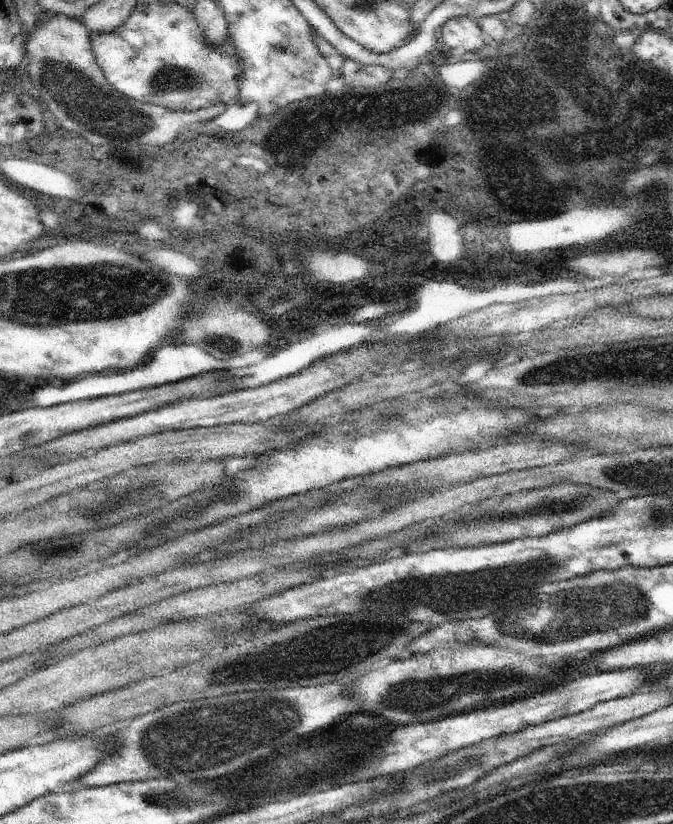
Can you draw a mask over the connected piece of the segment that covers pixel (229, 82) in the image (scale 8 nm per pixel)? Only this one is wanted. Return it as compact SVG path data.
M154 2L150 5L136 6L130 12L128 20L114 32L89 35L92 54L108 84L128 98L180 112L212 108L214 104L231 107L238 102L240 92L238 78L242 74L242 67L234 42L229 39L222 46L212 48L206 42L206 34L202 32L194 10L188 10L178 2Z

